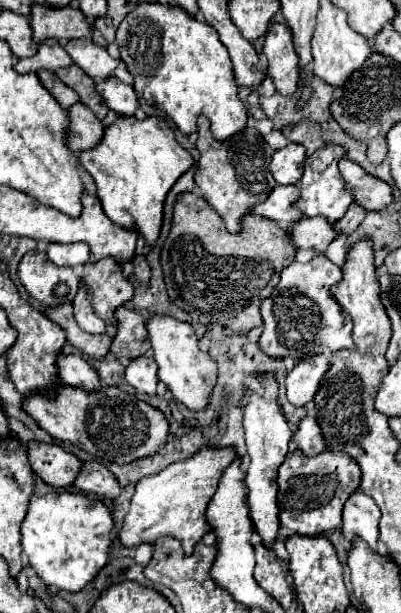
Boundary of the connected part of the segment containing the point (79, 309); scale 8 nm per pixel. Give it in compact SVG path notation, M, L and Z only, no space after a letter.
M80 286L80 292L76 294L74 298L74 318L78 322L78 326L90 334L100 334L100 332L106 332L106 324L104 320L100 320L96 314L94 314L94 308L92 308L92 300L90 300L90 288L88 286Z

